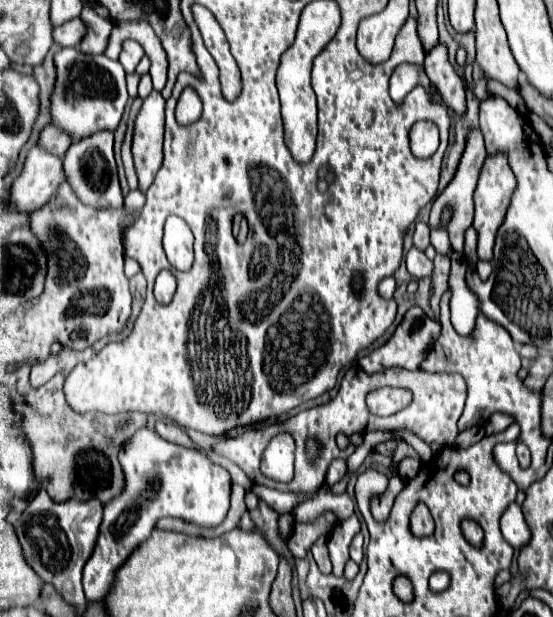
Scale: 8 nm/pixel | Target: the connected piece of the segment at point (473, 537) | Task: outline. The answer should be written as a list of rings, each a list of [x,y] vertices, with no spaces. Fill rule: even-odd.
[[[465,519],[461,522],[463,535],[474,546],[481,547],[483,542],[483,530],[474,520]]]

